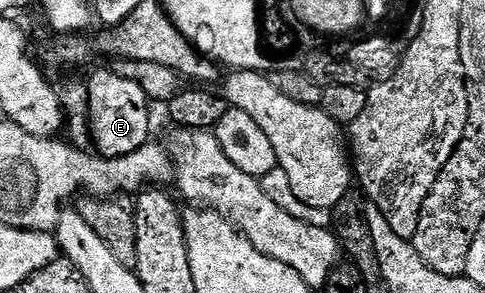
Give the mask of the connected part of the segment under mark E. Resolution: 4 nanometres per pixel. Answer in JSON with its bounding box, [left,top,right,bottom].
[90,75,152,157]

